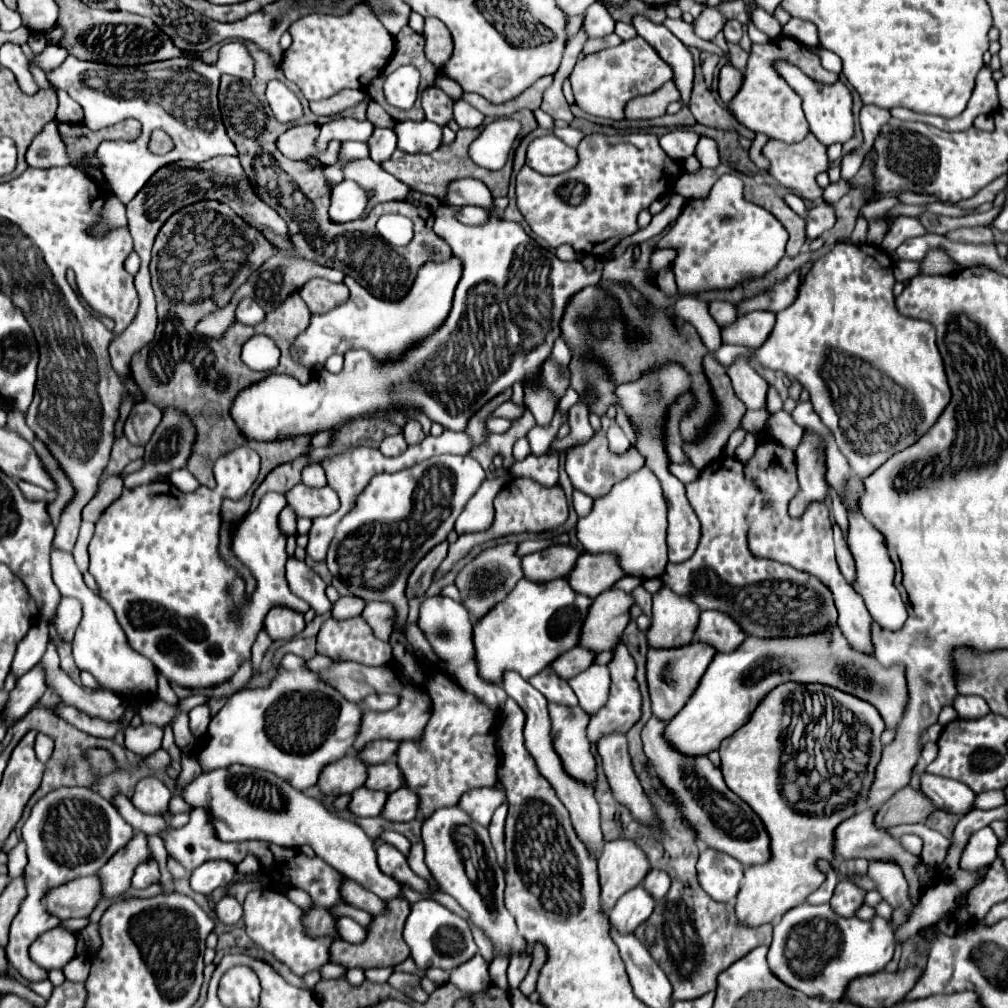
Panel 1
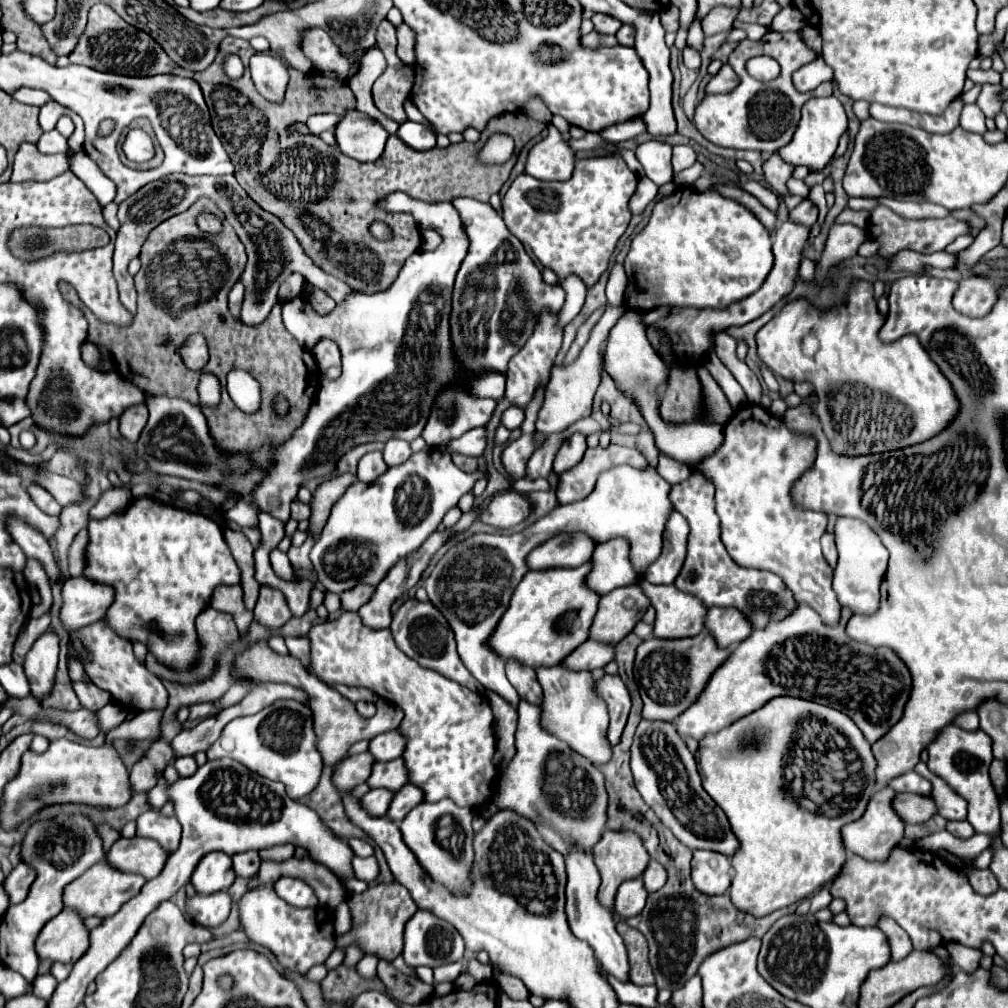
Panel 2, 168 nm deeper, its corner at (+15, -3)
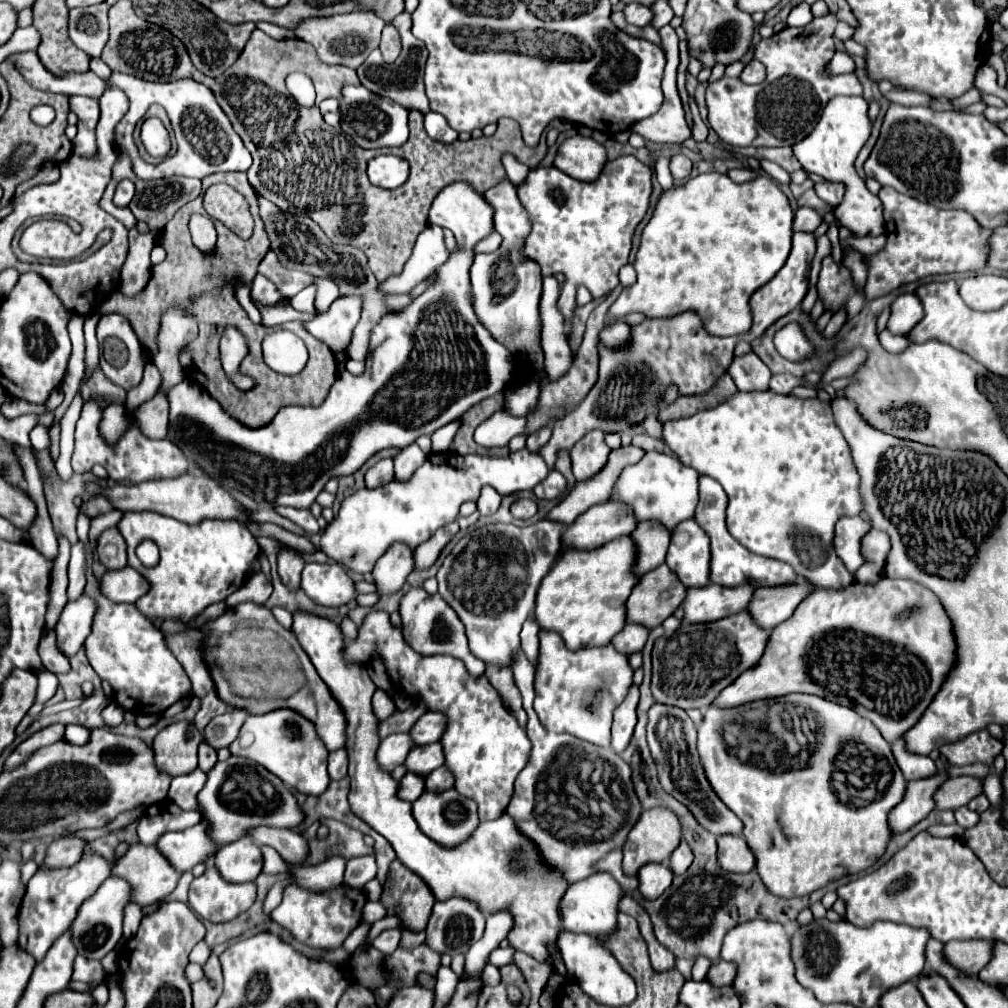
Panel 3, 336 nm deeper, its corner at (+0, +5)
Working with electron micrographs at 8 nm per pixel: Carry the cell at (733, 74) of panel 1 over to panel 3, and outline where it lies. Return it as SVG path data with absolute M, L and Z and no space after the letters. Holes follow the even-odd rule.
M753 59L741 73L741 81L743 83L749 83L749 85L755 85L755 83L761 83L765 79L765 67L763 63L759 63L757 59Z

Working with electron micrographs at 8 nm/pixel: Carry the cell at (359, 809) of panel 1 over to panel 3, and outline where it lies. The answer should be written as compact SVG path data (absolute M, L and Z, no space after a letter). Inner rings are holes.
M407 773L407 775L401 779L399 797L403 797L405 801L415 801L423 791L425 791L425 777L423 777L423 775Z

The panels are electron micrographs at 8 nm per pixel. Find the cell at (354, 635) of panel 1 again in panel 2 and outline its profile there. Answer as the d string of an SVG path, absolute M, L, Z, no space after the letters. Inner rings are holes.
M342 613L334 621L324 621L308 631L310 639L310 671L328 685L362 685L388 699L390 703L404 709L404 719L398 727L402 737L406 739L406 747L402 753L404 767L408 771L408 781L416 783L424 791L424 801L436 803L440 799L452 799L458 807L468 805L484 805L490 801L494 791L496 767L492 765L492 755L496 751L494 741L494 715L488 707L488 699L484 695L472 693L470 689L446 679L444 675L424 669L412 659L408 659L392 639L390 629L370 629L362 625L358 613Z

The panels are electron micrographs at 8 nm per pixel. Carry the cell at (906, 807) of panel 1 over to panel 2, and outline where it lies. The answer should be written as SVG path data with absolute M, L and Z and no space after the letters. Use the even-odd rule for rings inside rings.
M898 793L894 803L900 817L908 823L924 823L936 813L936 805L932 797L922 797L914 793Z

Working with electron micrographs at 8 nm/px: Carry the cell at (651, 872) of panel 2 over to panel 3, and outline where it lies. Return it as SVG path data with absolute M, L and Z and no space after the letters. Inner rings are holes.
M681 841L681 845L671 853L669 861L671 861L671 869L673 869L675 875L685 873L689 869L689 865L693 863L693 851L691 851L691 847L685 841Z

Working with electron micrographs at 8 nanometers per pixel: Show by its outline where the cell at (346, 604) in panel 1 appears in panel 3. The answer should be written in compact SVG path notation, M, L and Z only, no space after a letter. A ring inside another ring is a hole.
M395 543L395 547L389 547L387 555L383 555L373 569L379 595L399 591L413 569L415 563L411 547L403 547L403 543Z

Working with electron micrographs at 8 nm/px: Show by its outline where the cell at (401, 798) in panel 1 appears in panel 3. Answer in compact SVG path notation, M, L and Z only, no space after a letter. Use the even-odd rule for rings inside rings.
M439 767L427 775L425 787L429 791L445 791L445 789L453 787L453 781L455 781L455 777L451 777L451 771L447 771L447 767Z

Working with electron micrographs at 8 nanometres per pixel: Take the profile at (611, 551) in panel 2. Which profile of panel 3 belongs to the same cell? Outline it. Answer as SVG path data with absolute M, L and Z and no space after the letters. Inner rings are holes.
M653 519L639 521L637 529L631 533L631 539L637 545L635 571L639 575L645 575L647 571L665 563L667 547L671 541L671 531L667 531L663 523L657 523Z

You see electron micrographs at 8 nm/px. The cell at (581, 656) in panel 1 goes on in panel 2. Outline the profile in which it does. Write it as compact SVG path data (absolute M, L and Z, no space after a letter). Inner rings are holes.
M586 641L572 655L568 655L568 659L564 659L564 663L560 665L572 671L590 671L596 667L604 667L612 659L614 659L612 645L604 645L598 641Z

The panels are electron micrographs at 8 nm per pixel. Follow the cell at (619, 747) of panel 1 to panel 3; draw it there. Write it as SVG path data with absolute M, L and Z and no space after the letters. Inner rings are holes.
M539 631L539 657L535 665L535 713L539 715L539 721L543 727L551 733L569 733L583 741L589 741L599 747L609 747L611 743L611 721L613 711L621 701L627 697L627 691L631 687L633 669L627 661L627 655L619 653L613 645L607 647L587 647L579 651L569 651L555 635L555 631Z

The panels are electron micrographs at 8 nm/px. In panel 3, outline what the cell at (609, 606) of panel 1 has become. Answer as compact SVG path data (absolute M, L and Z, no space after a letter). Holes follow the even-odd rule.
M663 563L657 569L651 569L641 577L641 583L633 589L631 597L627 599L627 623L641 623L645 627L657 627L661 625L669 615L675 613L675 609L683 603L687 595L687 587L679 581L675 573Z

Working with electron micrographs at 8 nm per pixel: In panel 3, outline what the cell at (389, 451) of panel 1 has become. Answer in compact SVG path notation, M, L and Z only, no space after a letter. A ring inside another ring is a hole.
M381 459L377 465L373 465L365 475L367 487L383 487L383 483L389 483L393 479L393 459Z

